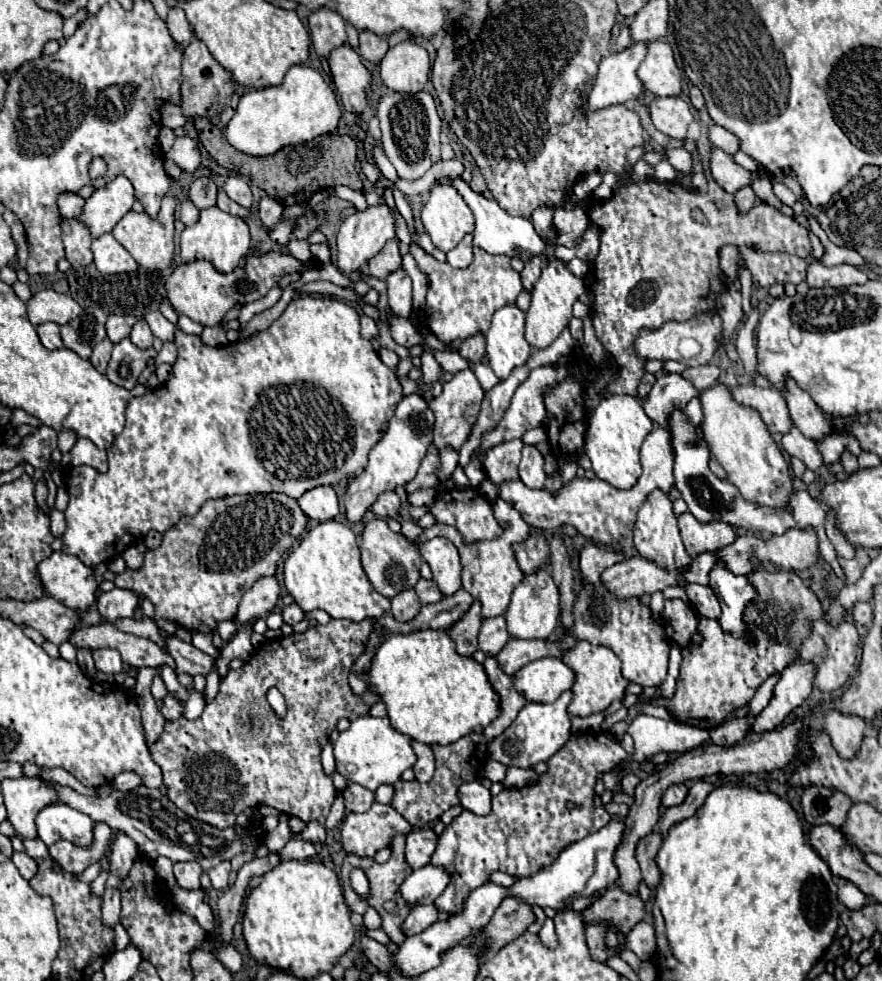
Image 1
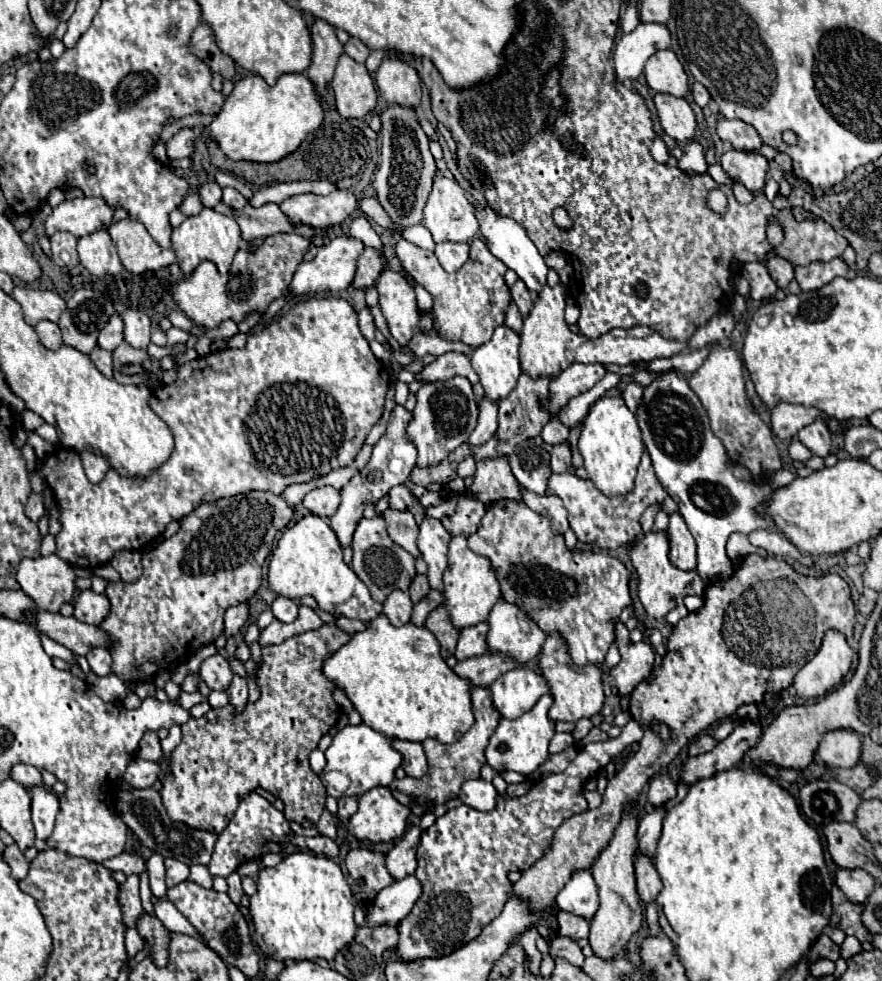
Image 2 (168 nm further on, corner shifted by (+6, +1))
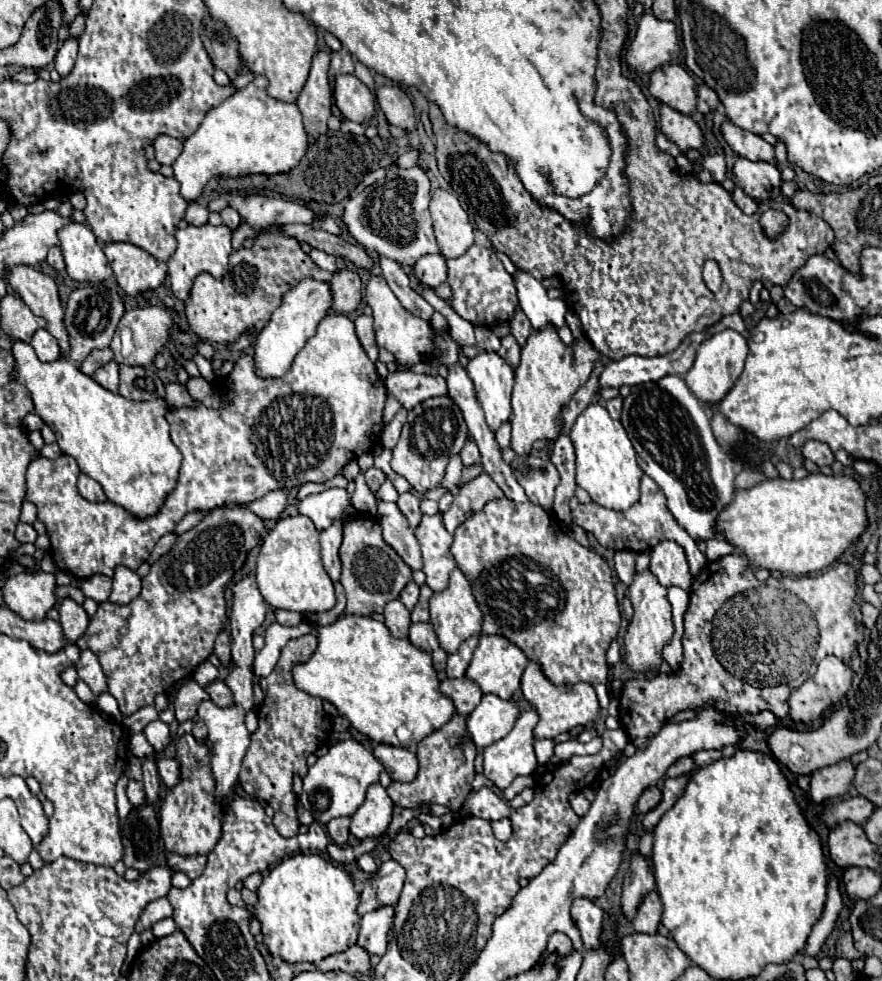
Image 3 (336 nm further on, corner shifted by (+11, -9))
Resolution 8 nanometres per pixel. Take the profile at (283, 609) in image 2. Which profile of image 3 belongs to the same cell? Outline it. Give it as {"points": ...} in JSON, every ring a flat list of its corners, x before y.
{"points":[[276,610,274,616,276,616,276,622,282,626,298,626,304,620,300,612,288,612,288,610]]}

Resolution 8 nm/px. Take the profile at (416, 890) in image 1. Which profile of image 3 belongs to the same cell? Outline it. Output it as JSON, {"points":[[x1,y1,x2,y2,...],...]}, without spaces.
{"points":[[382,906,362,916,360,920,360,934,358,944,364,946,370,954,382,956,386,952,388,934,394,924,394,906]]}

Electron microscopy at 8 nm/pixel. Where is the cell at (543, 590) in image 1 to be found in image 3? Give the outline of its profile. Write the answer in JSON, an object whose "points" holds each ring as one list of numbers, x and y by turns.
{"points":[[480,634,480,644,474,650,474,658,466,670,466,676,474,680,482,688,482,692,492,692,492,694,498,694,500,698,510,698,520,688,520,678,528,662,530,658,516,644,512,644,506,636]]}

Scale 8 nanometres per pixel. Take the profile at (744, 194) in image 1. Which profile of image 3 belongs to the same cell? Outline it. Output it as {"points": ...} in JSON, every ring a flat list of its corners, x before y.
{"points":[[734,188,734,190,732,190,732,200,734,200,734,204,736,204,744,214,748,214,748,216,758,210,758,204,756,204,752,198,744,196,744,192,742,192,740,188]]}

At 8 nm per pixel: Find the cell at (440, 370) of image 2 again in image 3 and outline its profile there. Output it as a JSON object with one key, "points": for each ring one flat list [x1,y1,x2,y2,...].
{"points":[[394,372,384,382,386,382,388,392,394,394,406,410,414,408,416,404,420,404,428,398,446,396,446,380,442,376]]}

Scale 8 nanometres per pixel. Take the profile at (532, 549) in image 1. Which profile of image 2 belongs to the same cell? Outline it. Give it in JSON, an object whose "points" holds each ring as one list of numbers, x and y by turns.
{"points":[[497,500,487,504,481,526,475,534,467,536,467,546,475,554,489,558,491,570,497,574,501,586,501,598,529,614,529,618,541,630,545,630,545,634,557,632,565,640,569,656,577,666,603,664,605,654,615,640,615,620,619,618,623,608,631,604,629,570,617,558,603,552,569,550,563,536,551,530,547,516,531,510,525,502,517,500]]}

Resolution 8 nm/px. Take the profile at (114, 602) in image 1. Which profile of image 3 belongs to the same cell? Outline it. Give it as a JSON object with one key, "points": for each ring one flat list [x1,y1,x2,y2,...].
{"points":[[66,598,60,604,58,612,60,612,60,624,62,624,62,630,64,630,64,636,70,642,76,642,86,632,90,616,86,614,86,610,80,604,76,604,70,598]]}

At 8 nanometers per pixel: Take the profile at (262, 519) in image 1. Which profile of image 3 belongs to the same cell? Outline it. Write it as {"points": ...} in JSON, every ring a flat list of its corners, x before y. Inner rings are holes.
{"points":[[246,506,216,508,192,530,180,534,172,550,152,564,150,574,142,578,142,592,138,598,134,598,130,604,102,602,98,606,98,612,90,620,84,636,76,640,76,646,88,648,98,656,108,678,108,692,118,700,120,712,124,716,130,716,138,708,152,704,156,694,168,694,176,680,190,678,198,664,214,652,214,640,228,622,226,586,246,564,250,550,260,542,264,530,264,520],[120,628,130,628,130,638,122,638]]}

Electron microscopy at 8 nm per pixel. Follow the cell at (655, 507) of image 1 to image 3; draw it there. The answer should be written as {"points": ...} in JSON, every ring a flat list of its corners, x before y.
{"points":[[644,570,644,572,636,572,632,584,628,586,628,598,632,600,632,606,634,606,634,618,628,624,628,632,624,636,626,662,636,672,658,668,662,662,662,654,660,654,662,646,670,642,674,632,672,612,668,602,668,588,662,586,650,570]]}

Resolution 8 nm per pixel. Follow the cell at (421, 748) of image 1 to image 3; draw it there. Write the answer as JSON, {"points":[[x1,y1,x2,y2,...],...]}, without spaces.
{"points":[[388,744,374,746,374,756,396,782,412,782,418,774,418,758,408,748,392,748]]}

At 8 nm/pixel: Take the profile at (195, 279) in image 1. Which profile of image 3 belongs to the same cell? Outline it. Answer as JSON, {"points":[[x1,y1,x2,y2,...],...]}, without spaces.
{"points":[[278,232,262,234,254,240,252,248,242,248,230,254,230,282,224,278,216,280,206,272,198,274,186,302,188,324,202,340,216,344,234,342,246,328,262,330,264,324,268,324,270,314,280,306,282,294,306,276,328,282,332,272,324,272,312,264,310,256,304,254,296,240]]}

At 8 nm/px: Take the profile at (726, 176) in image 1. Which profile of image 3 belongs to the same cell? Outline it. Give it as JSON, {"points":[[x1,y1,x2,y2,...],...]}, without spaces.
{"points":[[736,158,734,162,734,184,744,190,746,196,764,202,780,198,780,170,776,164,752,162,748,158]]}

